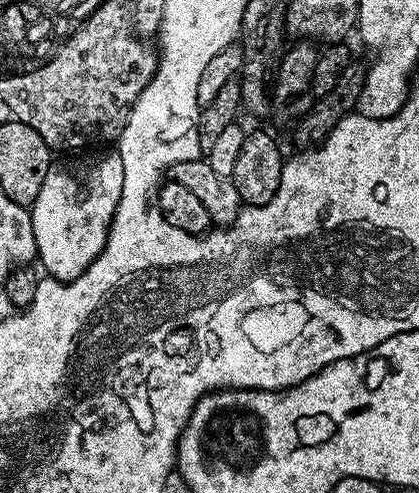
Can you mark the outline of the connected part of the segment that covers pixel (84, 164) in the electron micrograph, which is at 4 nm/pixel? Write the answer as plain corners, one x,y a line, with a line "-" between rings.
116,152
97,154
94,158
73,156
70,162
50,165
47,180
39,188
39,196
33,201
33,231
37,245
36,257
45,265
44,273
59,282
74,282
85,269
103,252
113,227
113,217
119,208
123,192
123,160

